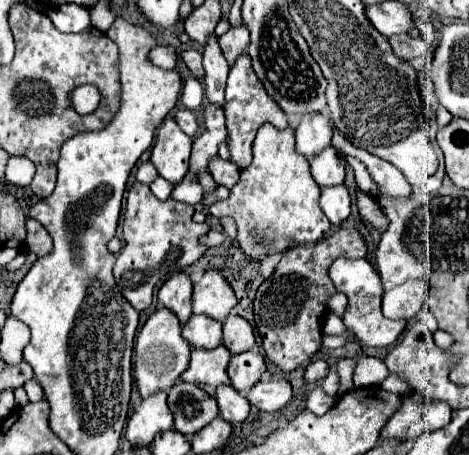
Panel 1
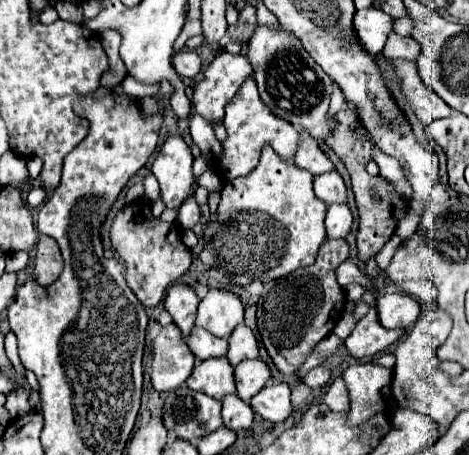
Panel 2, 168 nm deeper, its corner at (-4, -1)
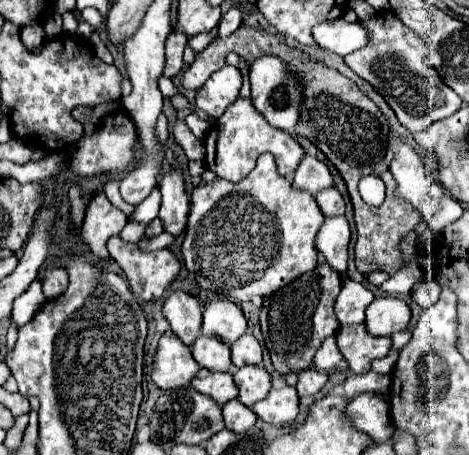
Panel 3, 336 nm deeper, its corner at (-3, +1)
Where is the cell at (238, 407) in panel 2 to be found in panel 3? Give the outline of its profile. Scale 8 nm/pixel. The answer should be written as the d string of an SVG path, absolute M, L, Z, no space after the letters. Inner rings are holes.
M236 398L224 404L224 424L228 430L242 434L242 432L250 430L256 424L256 420L258 420L258 416L248 406L238 402Z

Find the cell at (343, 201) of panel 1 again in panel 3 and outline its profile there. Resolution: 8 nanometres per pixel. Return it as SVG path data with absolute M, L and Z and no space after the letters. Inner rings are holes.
M326 216L316 236L316 248L318 252L322 252L326 262L340 274L346 272L348 242L350 242L350 226L346 216Z

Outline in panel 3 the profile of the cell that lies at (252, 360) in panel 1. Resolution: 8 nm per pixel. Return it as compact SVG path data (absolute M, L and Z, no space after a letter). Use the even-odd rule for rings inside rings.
M242 366L234 372L234 382L238 386L238 400L252 408L254 402L266 398L270 390L270 374L264 366Z

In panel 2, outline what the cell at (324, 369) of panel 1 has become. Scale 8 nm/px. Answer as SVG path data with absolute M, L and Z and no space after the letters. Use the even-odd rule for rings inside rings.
M317 366L317 368L313 368L313 370L307 372L307 376L305 376L303 382L309 388L323 388L323 386L327 386L329 378L331 378L331 370L325 368L325 366Z

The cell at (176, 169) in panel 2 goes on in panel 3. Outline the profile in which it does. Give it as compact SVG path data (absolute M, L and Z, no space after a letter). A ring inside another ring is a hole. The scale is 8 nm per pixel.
M170 166L170 170L160 180L162 192L162 206L160 206L160 220L166 232L172 236L182 234L186 228L186 218L190 210L190 200L184 186L184 174L180 166Z

